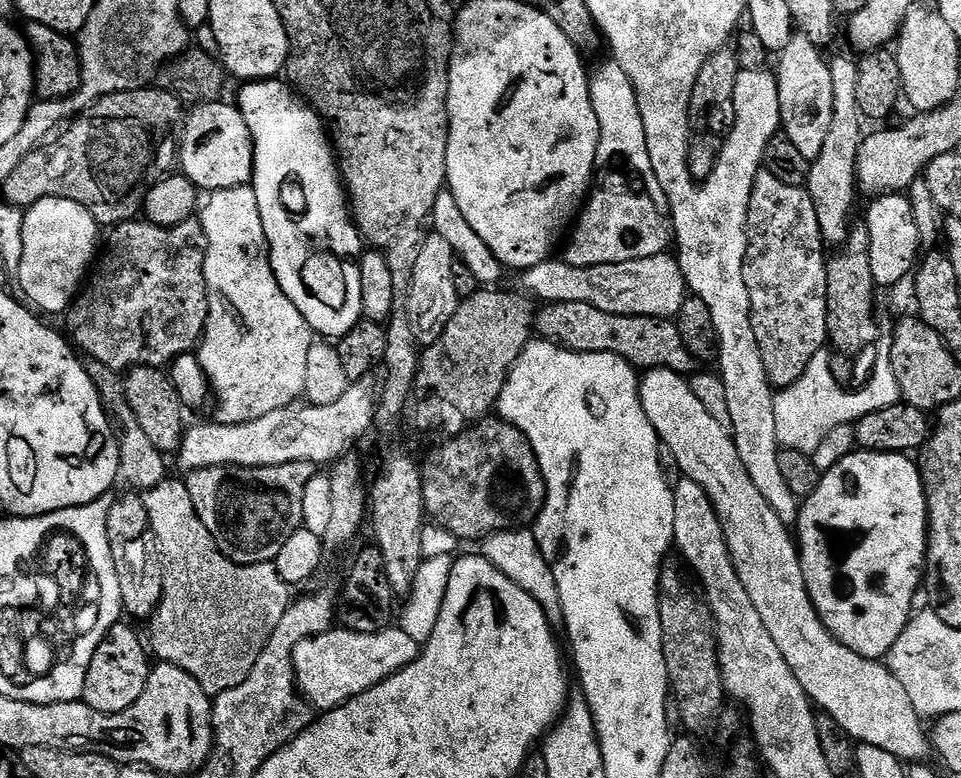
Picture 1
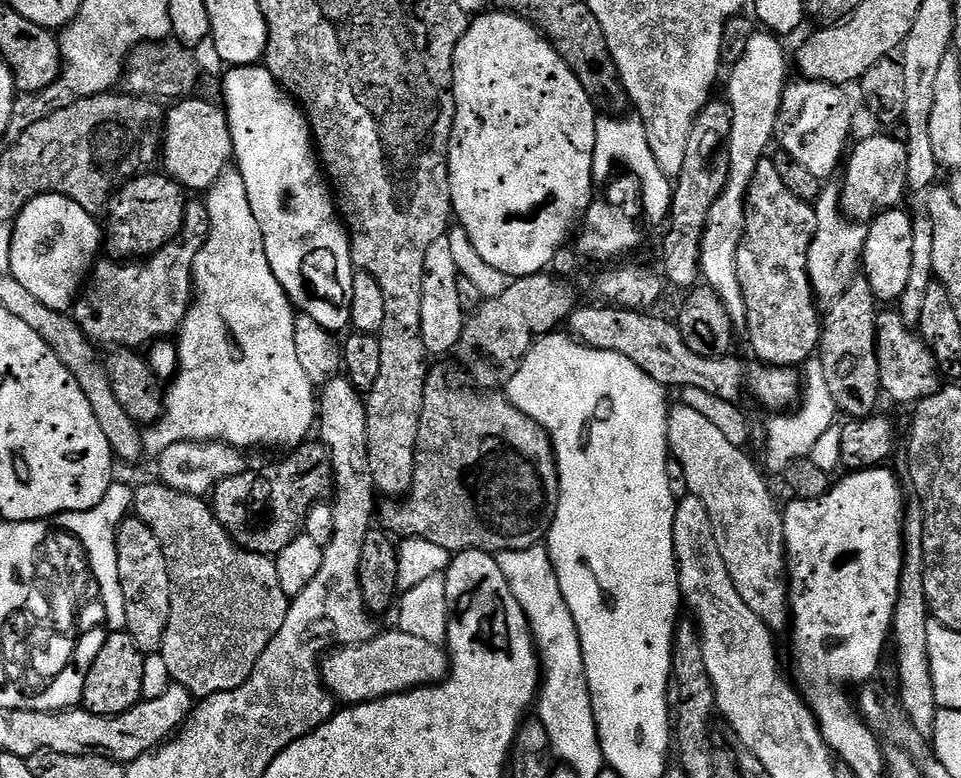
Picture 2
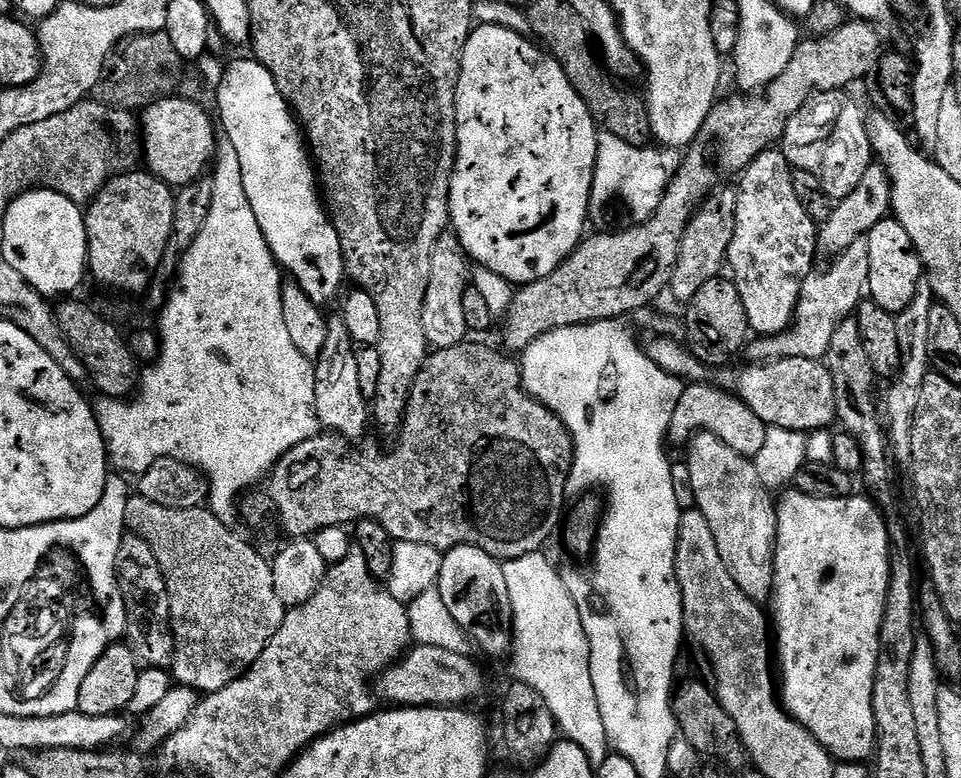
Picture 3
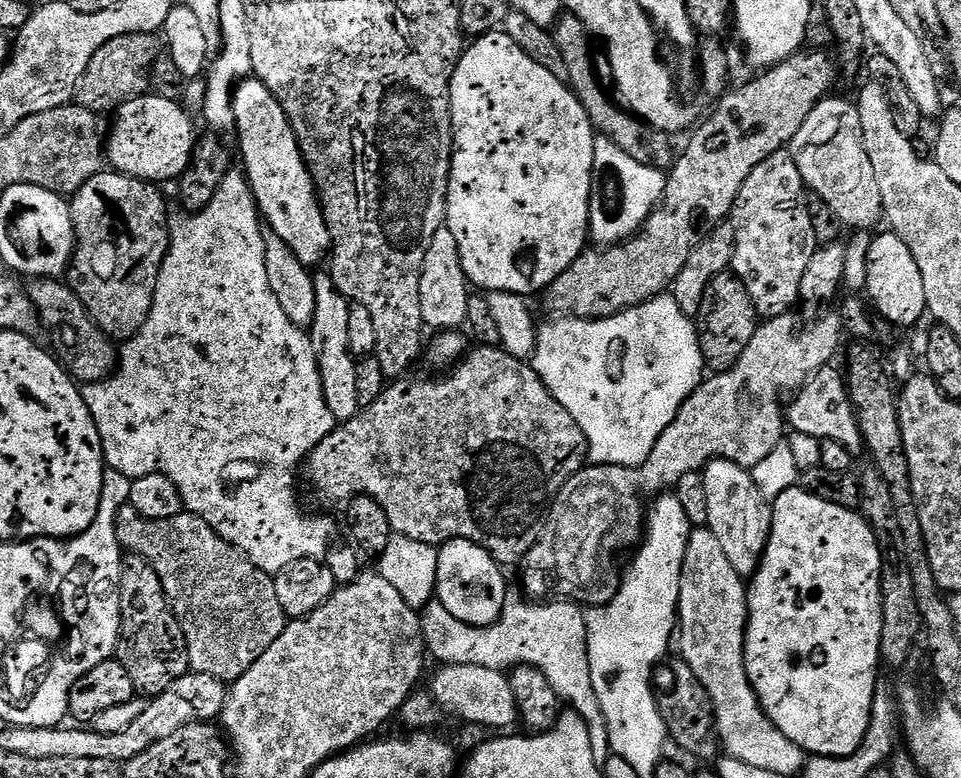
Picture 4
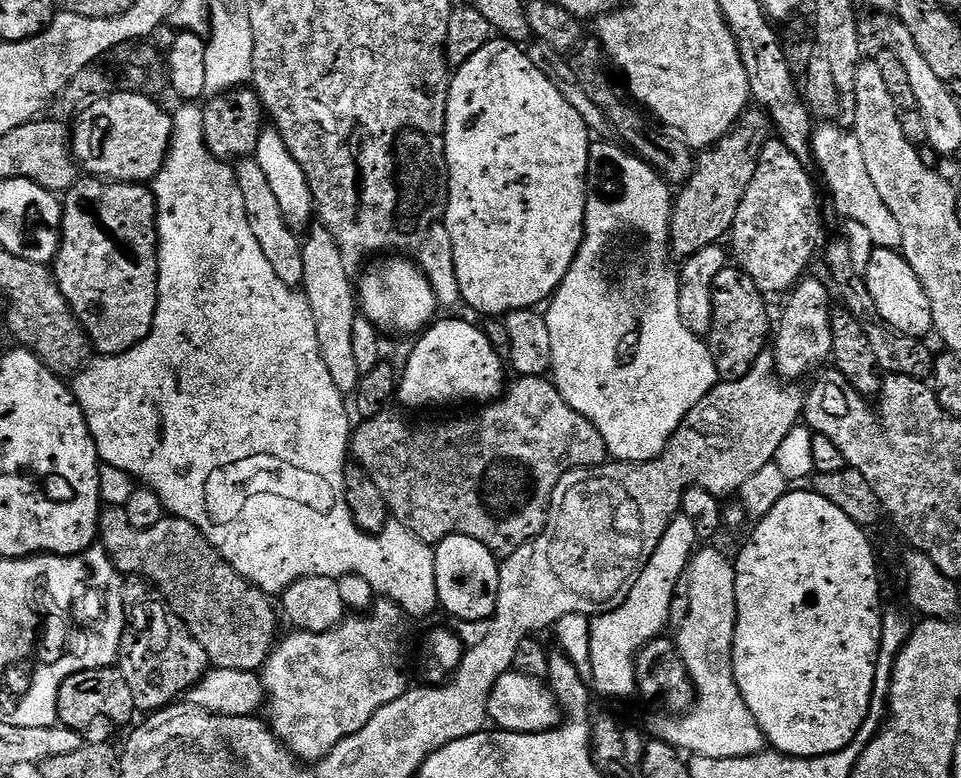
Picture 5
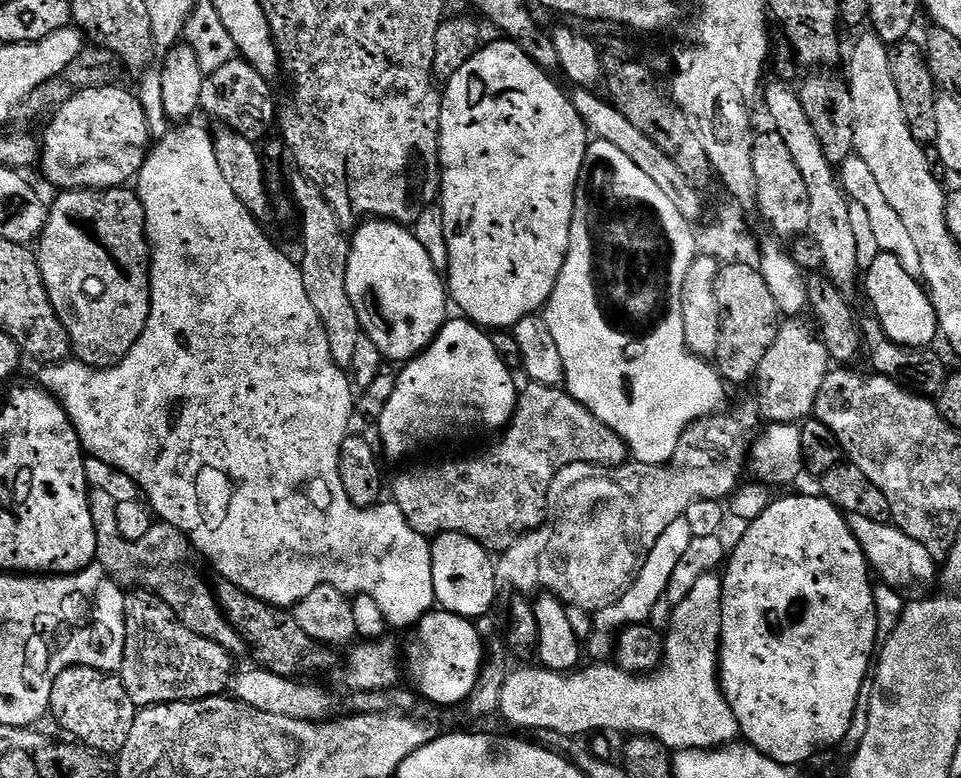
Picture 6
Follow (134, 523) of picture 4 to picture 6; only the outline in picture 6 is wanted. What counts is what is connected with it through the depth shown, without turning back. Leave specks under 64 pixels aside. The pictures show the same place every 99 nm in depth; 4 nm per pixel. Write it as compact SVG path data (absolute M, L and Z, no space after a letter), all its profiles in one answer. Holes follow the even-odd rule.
M92 488L88 501L96 535L95 563L108 573L109 580L113 580L124 590L143 590L160 596L162 602L166 602L170 610L178 614L180 621L190 626L190 630L194 630L194 634L210 638L210 642L218 642L227 652L232 653L233 657L240 658L240 655L246 652L244 639L224 617L213 585L208 585L203 574L196 569L196 564L192 561L194 549L187 536L182 535L174 526L156 522L143 542L131 544L126 538L122 538L122 533L118 530L116 500L110 498L106 490Z

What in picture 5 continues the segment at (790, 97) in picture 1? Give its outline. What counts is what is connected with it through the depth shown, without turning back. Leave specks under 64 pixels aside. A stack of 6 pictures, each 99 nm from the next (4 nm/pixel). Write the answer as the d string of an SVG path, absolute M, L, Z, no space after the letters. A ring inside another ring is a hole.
M821 123L812 133L811 159L816 160L821 178L828 183L832 204L844 215L843 219L862 222L875 247L899 249L902 245L902 226L898 226L898 218L894 218L890 206L882 202L882 194L878 194L870 178L870 170L866 170L866 158L862 158L862 146L855 131L839 124Z

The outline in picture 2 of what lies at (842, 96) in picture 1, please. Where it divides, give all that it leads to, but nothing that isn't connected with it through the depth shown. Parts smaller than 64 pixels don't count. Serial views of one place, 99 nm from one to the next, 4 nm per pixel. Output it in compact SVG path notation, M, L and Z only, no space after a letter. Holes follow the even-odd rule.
M828 182L821 187L820 197L814 201L814 207L816 229L808 251L808 277L817 301L831 302L838 299L861 271L868 224L849 220L844 215L840 208L840 184L836 182Z

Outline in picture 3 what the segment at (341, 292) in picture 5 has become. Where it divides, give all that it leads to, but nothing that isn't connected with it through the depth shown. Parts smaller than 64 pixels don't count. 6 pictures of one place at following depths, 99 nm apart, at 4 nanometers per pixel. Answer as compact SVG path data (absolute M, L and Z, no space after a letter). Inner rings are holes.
M329 319L326 346L322 348L322 354L314 362L314 367L316 369L314 402L321 429L338 436L345 436L349 442L363 441L368 424L370 428L370 404L362 394L358 383L356 348L343 320Z

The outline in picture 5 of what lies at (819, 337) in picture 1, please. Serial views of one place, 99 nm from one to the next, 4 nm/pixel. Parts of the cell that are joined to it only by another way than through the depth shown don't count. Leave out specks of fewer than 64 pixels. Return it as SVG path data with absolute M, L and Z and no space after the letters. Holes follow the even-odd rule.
M767 140L760 150L754 178L750 178L750 186L746 186L742 206L738 206L738 214L732 223L731 255L740 269L752 279L754 286L765 294L787 293L795 288L809 271L821 243L816 188L804 167L805 161L790 154L781 140Z

